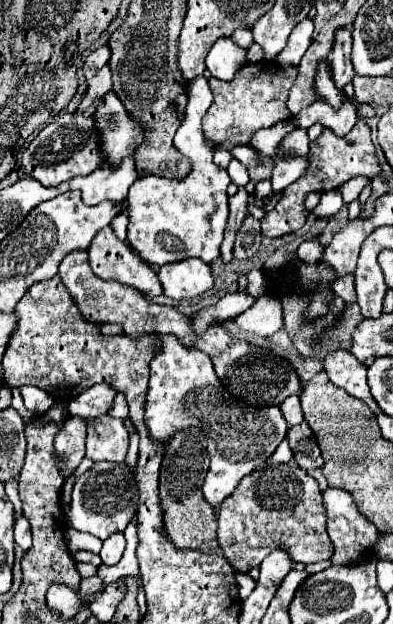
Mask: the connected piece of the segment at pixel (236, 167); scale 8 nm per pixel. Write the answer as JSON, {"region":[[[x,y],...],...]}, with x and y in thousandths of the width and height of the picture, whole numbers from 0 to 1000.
{"region":[[[588,255],[578,274],[583,274],[588,290],[593,290],[603,300],[623,300],[623,296],[639,290],[639,287],[634,287],[634,277],[628,277],[628,268],[613,264],[603,255]]]}

